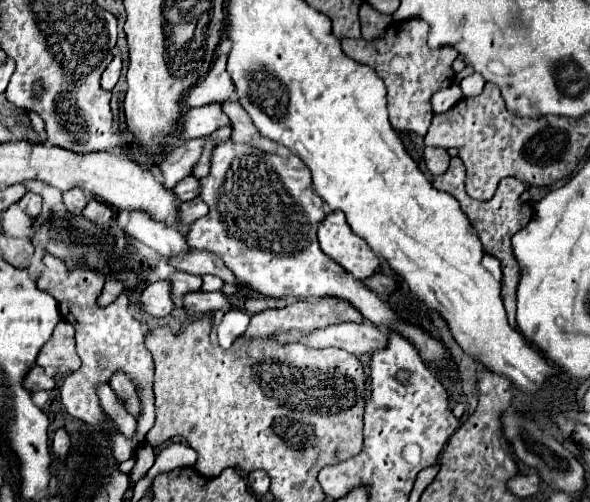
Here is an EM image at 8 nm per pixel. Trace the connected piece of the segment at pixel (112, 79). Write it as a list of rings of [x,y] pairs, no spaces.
[[[116,54],[114,60],[110,62],[110,66],[108,66],[108,68],[104,70],[104,74],[102,74],[102,86],[104,86],[106,90],[112,90],[112,88],[116,86],[118,78],[120,78],[120,72],[122,72],[122,56]]]

